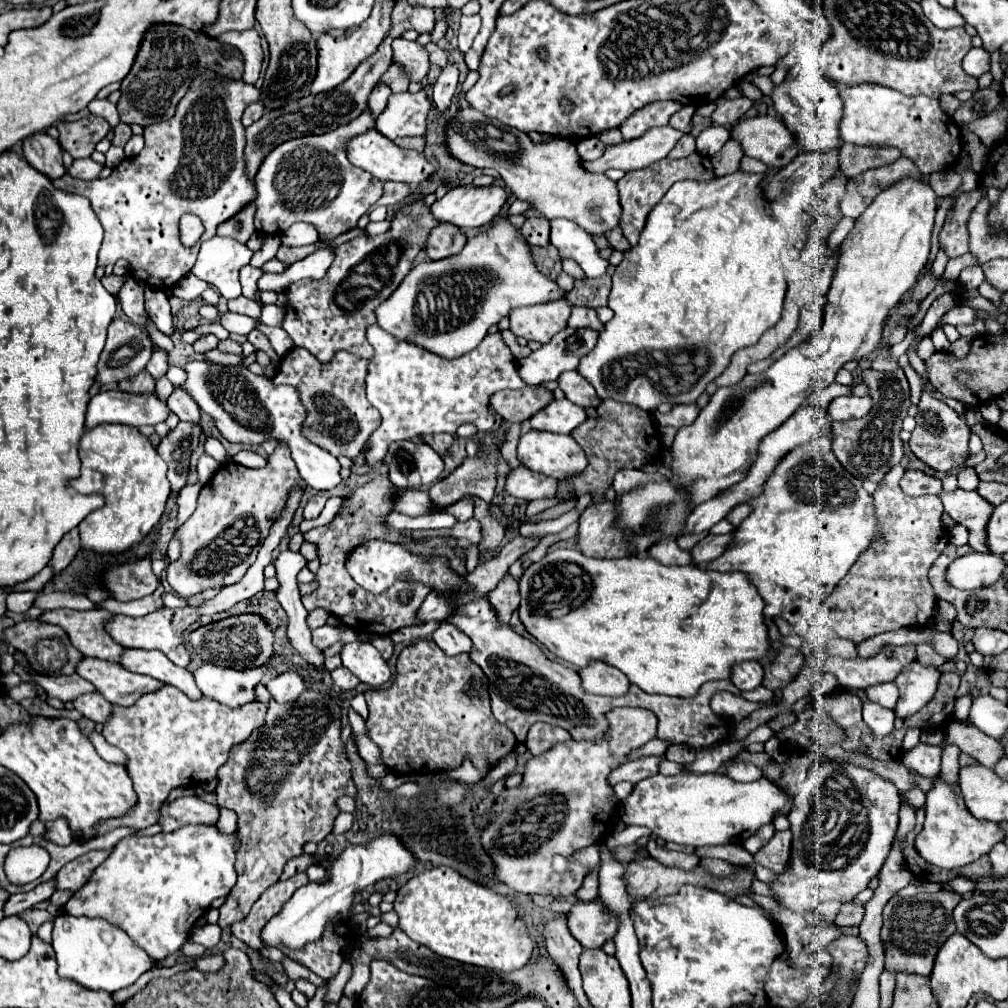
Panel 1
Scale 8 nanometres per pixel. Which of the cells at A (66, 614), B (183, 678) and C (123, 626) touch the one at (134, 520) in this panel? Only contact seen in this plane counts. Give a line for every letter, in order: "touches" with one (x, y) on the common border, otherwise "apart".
A: apart
B: apart
C: apart

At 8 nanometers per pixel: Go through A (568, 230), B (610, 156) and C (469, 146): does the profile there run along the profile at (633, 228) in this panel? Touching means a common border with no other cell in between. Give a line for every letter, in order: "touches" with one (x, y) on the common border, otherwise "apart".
A: apart
B: touches (647, 166)
C: touches (619, 203)

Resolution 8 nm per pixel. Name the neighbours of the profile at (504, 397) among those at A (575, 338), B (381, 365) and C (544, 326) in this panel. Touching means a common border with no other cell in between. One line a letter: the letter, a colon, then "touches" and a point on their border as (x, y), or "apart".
A: touches (533, 385)
B: touches (501, 390)
C: apart

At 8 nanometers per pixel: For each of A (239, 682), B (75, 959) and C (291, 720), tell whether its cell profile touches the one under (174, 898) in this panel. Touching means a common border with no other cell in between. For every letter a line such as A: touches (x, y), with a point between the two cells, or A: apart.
A: apart
B: touches (115, 927)
C: touches (234, 864)

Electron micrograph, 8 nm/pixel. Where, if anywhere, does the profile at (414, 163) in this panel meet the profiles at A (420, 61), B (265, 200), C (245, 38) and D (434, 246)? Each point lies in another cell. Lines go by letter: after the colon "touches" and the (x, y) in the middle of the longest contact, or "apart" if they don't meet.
A: apart
B: touches (356, 165)
C: apart
D: apart

